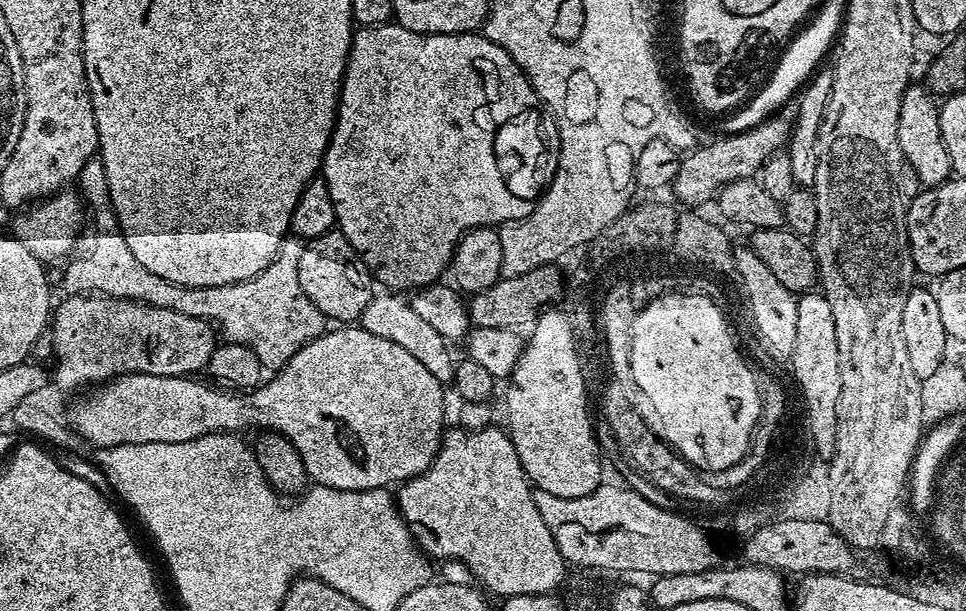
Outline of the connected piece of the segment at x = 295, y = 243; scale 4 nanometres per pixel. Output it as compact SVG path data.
M94 158L82 166L78 177L79 191L82 193L86 212L91 219L83 225L83 229L76 240L71 255L68 256L64 268L64 292L69 296L86 296L99 294L114 296L122 300L134 300L142 304L149 304L162 310L178 310L178 314L190 314L190 318L202 318L218 329L219 335L230 344L246 344L254 354L258 354L258 362L272 374L280 371L289 364L298 350L323 334L326 330L326 317L306 298L302 290L302 282L298 282L298 261L302 258L305 241L299 238L286 238L270 266L262 270L249 280L234 282L226 286L206 286L205 288L187 288L178 286L174 282L166 282L166 278L158 278L158 274L150 274L126 244L120 224L116 221L116 214L112 209L110 186L106 180L106 166L102 166L99 158Z

